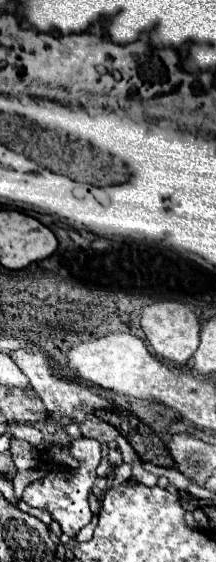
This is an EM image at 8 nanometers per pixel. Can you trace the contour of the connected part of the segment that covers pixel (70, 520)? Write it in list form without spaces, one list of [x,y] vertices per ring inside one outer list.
[[[86,436],[74,438],[68,448],[70,448],[70,454],[78,460],[78,468],[68,468],[64,464],[52,462],[52,466],[46,470],[42,480],[30,482],[26,486],[22,500],[28,506],[48,510],[52,514],[52,518],[56,522],[60,522],[66,536],[76,536],[80,532],[80,528],[84,528],[92,520],[88,496],[90,496],[92,484],[96,480],[96,468],[102,460],[102,454],[100,454],[100,442],[94,438],[86,438]]]

